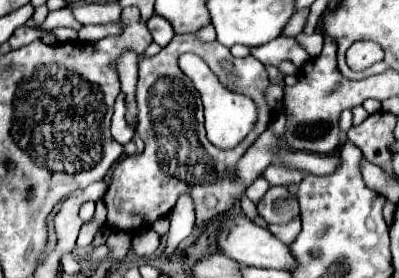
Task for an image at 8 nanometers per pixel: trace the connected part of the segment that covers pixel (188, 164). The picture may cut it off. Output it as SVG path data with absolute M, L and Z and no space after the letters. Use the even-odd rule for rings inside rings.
M175 35L167 47L161 49L155 57L141 57L139 61L139 81L137 81L137 107L139 107L139 125L137 135L145 141L145 151L141 155L125 157L117 163L115 175L111 175L111 183L103 201L107 205L107 221L109 229L119 229L127 233L137 233L139 229L151 229L156 219L166 216L175 207L175 201L181 193L189 193L195 201L197 223L205 223L211 217L225 213L241 195L243 187L235 179L235 163L247 151L251 141L251 133L239 147L231 151L219 151L205 137L203 127L203 109L199 103L199 95L193 91L191 79L181 73L177 67L177 59L181 53L197 53L219 78L220 82L237 93L247 95L259 109L259 121L255 123L251 133L263 133L271 121L271 113L263 99L263 89L269 85L269 77L265 73L263 63L255 57L235 59L229 49L221 43L203 45L193 35ZM221 59L229 59L235 65L233 75L225 75L219 67Z

